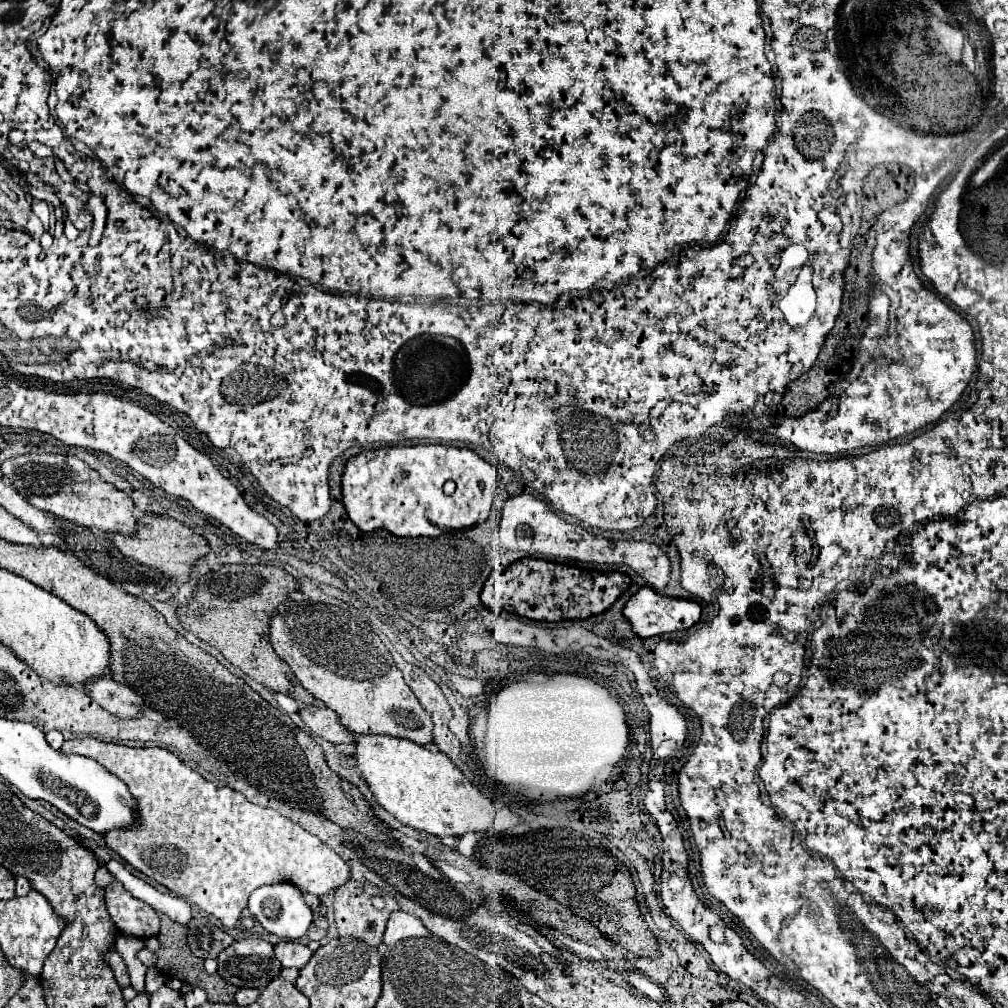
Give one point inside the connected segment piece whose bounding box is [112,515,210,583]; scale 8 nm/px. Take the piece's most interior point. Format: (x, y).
(163, 543)

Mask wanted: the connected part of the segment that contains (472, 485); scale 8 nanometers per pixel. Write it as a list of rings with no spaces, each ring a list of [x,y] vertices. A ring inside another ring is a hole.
[[[392,445],[378,447],[372,451],[362,451],[354,455],[344,469],[342,477],[342,495],[348,517],[362,531],[388,529],[392,535],[400,537],[438,537],[442,531],[464,531],[474,525],[480,525],[488,519],[494,493],[498,489],[496,467],[484,461],[472,449],[460,449],[452,445]],[[452,479],[456,481],[456,491],[446,495],[442,485]]]

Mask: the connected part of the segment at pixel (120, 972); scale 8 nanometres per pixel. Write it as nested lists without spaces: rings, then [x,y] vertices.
[[[112,949],[112,951],[106,955],[106,961],[108,961],[108,965],[110,965],[110,969],[112,969],[118,985],[120,985],[122,989],[128,987],[128,985],[130,985],[130,977],[128,977],[128,971],[126,971],[126,965],[124,965],[122,957]]]

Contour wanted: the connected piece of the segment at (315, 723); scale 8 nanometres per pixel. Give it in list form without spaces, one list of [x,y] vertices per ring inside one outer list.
[[[302,707],[300,711],[302,721],[316,733],[318,737],[334,743],[334,745],[354,745],[356,735],[342,725],[340,717],[330,707]]]

